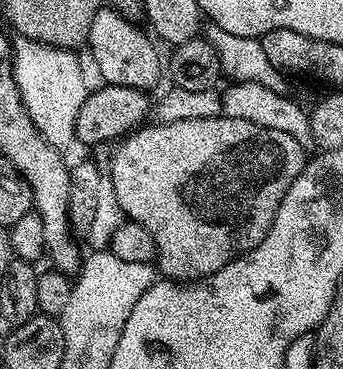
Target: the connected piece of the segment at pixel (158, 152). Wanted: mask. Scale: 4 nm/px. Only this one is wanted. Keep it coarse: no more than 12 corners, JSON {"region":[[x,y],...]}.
{"region":[[220,116],[144,125],[109,190],[191,284],[265,236],[305,151]]}

